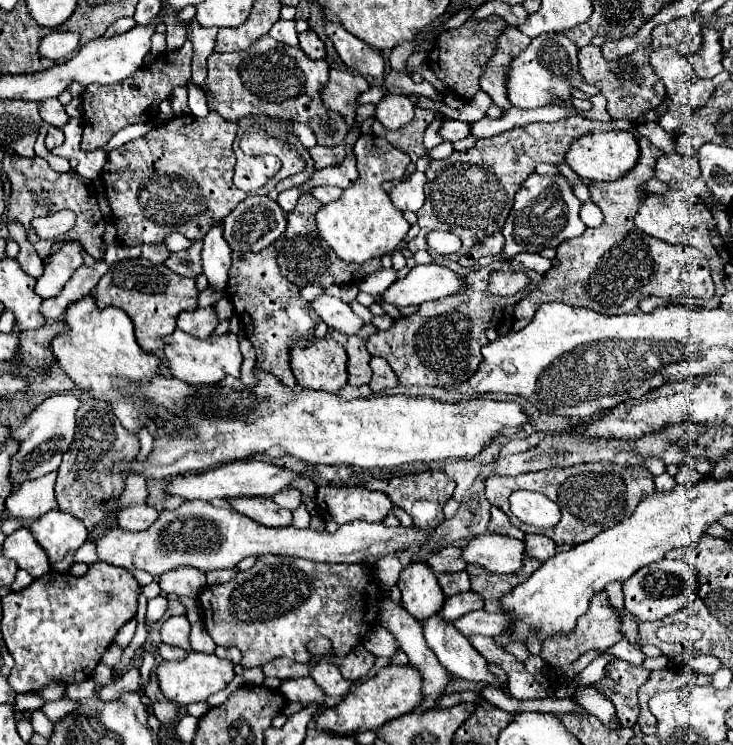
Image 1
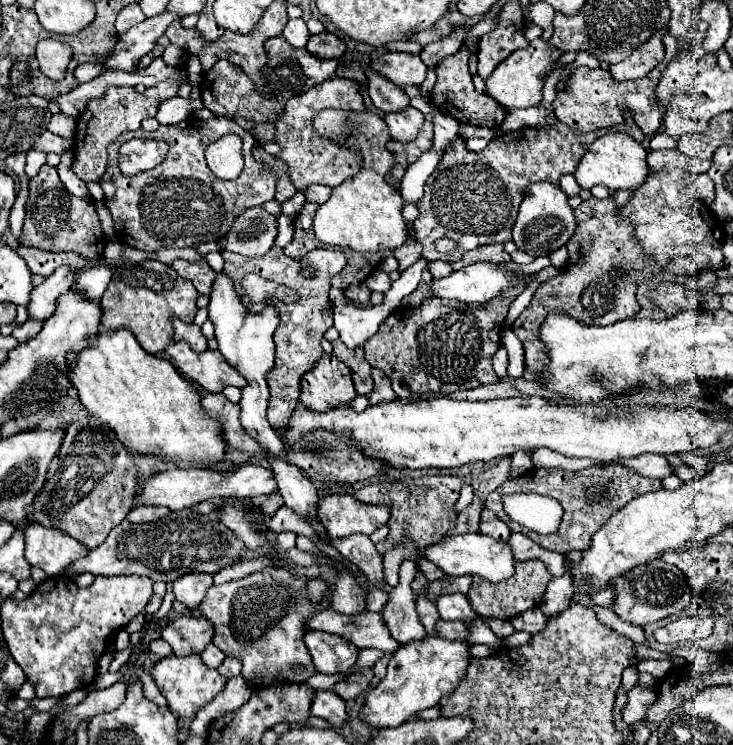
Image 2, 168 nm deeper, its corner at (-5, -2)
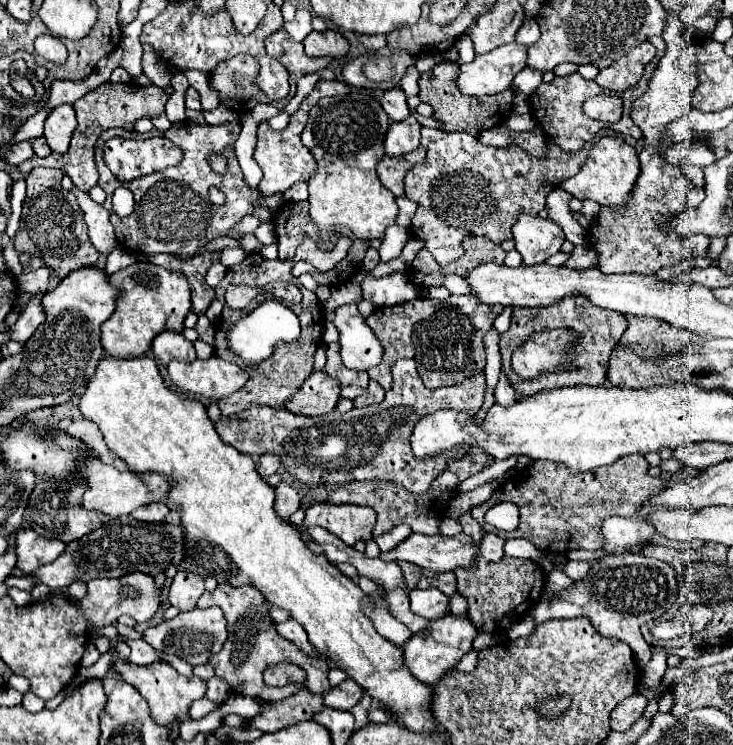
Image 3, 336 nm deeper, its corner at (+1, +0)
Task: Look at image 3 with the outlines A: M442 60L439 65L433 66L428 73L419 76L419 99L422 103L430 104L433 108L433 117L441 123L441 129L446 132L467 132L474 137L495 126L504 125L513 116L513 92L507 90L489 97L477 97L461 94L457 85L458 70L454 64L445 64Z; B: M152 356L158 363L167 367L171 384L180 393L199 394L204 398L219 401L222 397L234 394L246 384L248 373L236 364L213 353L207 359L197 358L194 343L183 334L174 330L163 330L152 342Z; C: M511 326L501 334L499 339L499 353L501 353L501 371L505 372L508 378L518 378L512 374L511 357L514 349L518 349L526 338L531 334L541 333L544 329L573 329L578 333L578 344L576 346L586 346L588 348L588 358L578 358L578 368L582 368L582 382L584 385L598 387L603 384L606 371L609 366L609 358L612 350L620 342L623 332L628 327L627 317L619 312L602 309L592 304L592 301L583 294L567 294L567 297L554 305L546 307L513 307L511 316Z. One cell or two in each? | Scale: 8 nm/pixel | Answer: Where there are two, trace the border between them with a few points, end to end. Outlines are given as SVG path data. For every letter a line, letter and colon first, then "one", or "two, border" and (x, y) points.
A: one
B: two, border (196, 358), (191, 361), (181, 361), (174, 358), (167, 367)
C: one

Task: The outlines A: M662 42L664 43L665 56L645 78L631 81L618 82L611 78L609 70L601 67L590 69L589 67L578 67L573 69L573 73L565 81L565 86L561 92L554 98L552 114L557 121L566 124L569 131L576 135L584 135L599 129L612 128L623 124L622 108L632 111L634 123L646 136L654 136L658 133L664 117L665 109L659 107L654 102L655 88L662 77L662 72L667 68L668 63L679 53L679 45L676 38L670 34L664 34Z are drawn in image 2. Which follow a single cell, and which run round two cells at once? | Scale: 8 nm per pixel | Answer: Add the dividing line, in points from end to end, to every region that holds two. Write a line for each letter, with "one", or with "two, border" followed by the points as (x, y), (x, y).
A: one

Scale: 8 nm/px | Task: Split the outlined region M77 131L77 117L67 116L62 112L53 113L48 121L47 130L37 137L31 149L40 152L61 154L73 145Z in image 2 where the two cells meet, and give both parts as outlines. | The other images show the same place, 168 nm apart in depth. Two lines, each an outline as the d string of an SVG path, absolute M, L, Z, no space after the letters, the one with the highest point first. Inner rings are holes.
M62 112L53 113L50 121L48 121L47 130L68 140L72 147L76 137L77 117L67 116Z
M48 130L42 132L41 136L37 137L36 142L31 147L33 150L40 150L40 152L44 153L55 152L55 154L61 154L65 149L69 148L71 146L68 140L57 134L52 134Z

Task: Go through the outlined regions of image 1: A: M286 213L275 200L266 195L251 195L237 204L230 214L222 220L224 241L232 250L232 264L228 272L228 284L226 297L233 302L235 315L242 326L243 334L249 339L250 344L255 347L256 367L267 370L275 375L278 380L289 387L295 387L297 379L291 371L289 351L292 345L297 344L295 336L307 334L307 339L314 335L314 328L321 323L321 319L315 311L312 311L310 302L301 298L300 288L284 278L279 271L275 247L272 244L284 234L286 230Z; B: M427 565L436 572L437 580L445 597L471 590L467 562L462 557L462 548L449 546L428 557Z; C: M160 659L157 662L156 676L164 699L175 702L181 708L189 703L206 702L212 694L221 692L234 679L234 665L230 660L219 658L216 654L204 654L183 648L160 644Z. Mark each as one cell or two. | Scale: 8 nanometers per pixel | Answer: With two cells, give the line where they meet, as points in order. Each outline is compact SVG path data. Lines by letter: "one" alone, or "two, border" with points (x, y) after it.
A: two, border (271, 245), (269, 244), (258, 251), (232, 251)
B: two, border (465, 570), (450, 572), (436, 573)
C: two, border (189, 651), (179, 660), (159, 660)

